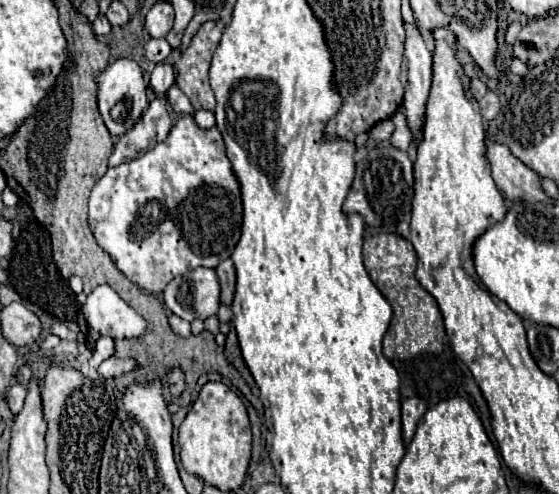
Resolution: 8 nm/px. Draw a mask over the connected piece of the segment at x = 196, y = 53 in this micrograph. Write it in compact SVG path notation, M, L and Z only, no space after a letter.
M212 20L212 22L204 22L198 32L192 36L190 46L182 52L182 58L176 66L178 74L176 74L176 86L190 98L194 110L214 110L216 106L216 98L214 92L208 84L208 68L210 68L210 60L212 60L212 52L216 50L220 36L224 30L224 22L222 20Z

